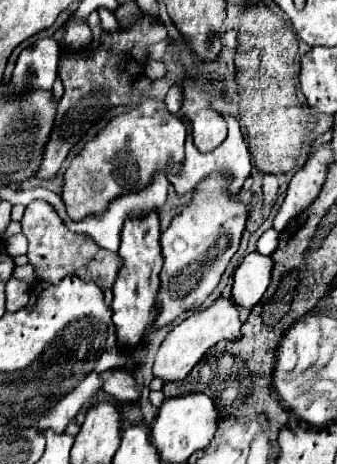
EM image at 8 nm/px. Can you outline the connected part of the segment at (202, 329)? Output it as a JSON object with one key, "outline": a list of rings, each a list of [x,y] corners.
{"outline":[[[217,299],[211,307],[193,313],[167,333],[165,341],[157,351],[153,375],[163,381],[183,381],[191,373],[191,369],[199,363],[199,359],[207,353],[209,347],[213,347],[221,339],[233,341],[237,337],[241,337],[241,321],[237,317],[237,307],[233,305],[231,299]]]}

